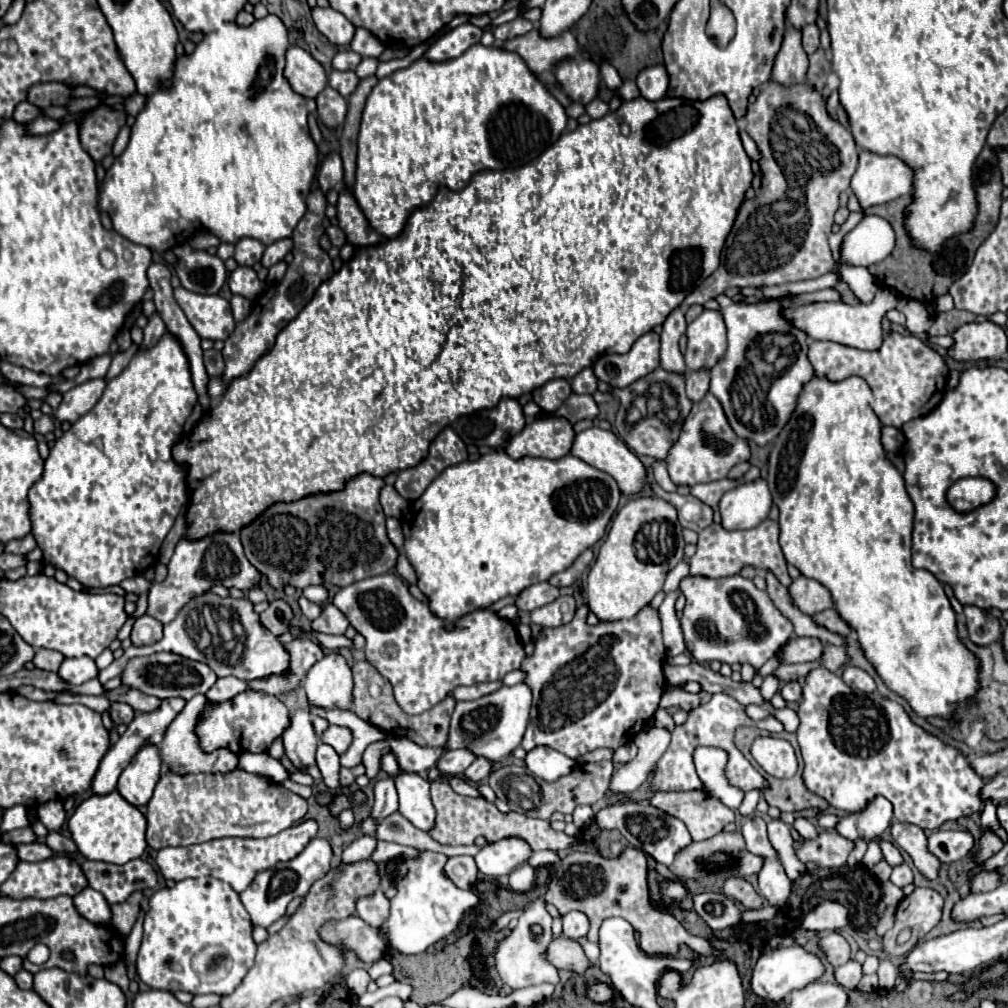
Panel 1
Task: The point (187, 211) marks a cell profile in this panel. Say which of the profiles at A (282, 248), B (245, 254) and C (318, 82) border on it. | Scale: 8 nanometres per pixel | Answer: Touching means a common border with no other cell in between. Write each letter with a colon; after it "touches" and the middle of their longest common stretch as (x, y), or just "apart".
A: touches (278, 240)
B: touches (254, 239)
C: touches (288, 80)

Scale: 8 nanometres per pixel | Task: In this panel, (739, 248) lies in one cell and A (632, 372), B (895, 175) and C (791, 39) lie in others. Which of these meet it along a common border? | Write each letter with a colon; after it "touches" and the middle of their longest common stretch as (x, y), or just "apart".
A: touches (659, 350)
B: touches (855, 171)
C: touches (785, 84)

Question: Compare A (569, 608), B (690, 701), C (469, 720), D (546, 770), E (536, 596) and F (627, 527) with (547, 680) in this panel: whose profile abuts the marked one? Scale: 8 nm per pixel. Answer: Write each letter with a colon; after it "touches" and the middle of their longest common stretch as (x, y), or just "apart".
A: touches (563, 623)
B: touches (661, 697)
C: touches (530, 711)
D: touches (554, 749)
E: apart
F: touches (624, 618)

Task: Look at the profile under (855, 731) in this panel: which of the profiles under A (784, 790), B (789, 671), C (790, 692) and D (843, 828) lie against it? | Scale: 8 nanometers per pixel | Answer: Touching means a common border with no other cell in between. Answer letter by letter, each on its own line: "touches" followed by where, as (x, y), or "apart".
A: touches (814, 793)
B: touches (813, 669)
C: touches (801, 696)
D: touches (872, 799)

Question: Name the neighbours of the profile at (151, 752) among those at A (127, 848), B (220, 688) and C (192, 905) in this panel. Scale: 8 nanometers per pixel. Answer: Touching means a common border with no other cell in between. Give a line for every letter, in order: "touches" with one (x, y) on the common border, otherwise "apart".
A: touches (126, 799)
B: apart
C: apart

